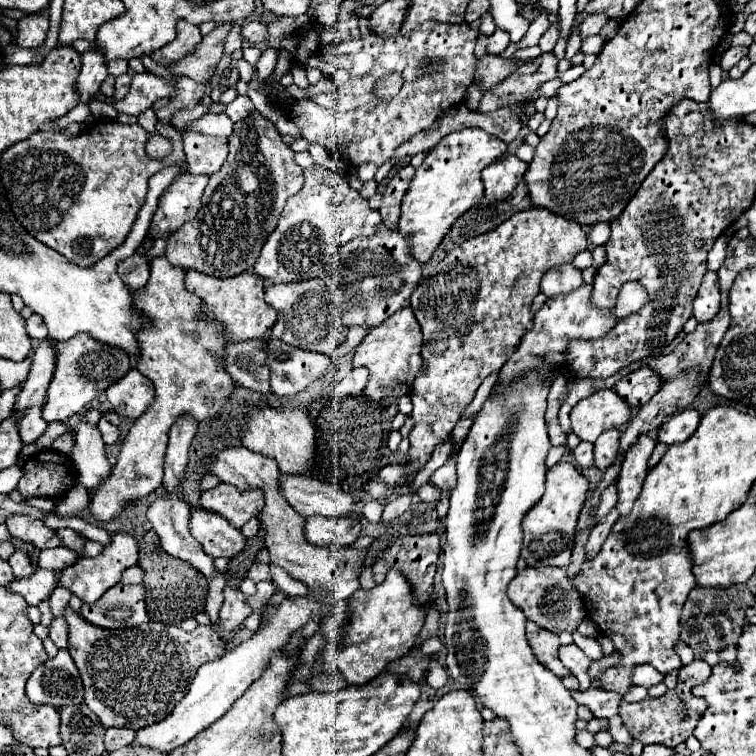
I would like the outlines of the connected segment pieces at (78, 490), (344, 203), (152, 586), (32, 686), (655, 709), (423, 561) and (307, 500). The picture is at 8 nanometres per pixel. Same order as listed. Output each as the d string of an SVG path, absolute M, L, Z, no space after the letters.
M78 483L76 487L72 487L72 489L66 493L64 501L56 507L56 515L58 515L58 517L74 517L74 515L78 515L86 505L88 505L88 489Z
M312 165L310 169L304 169L304 187L288 199L278 227L264 243L252 273L262 279L270 279L272 283L320 277L330 255L354 237L372 237L378 231L378 223L382 223L380 213L370 209L368 201L362 199L358 191L350 189L336 173L320 165Z
M148 531L140 541L138 565L144 571L142 585L146 589L146 611L152 621L160 621L164 625L176 625L182 619L196 617L196 613L204 611L208 597L208 579L200 571L196 571L190 563L166 555L158 545L158 537L154 531Z
M58 651L54 659L38 667L26 683L26 693L30 701L48 703L58 709L64 705L80 705L84 701L84 689L70 653Z
M694 659L690 665L682 667L680 675L678 675L678 687L674 691L668 691L666 695L662 695L658 699L646 697L640 703L622 703L620 717L622 717L624 725L628 727L630 735L642 743L660 743L666 747L676 747L676 745L684 743L692 735L702 713L706 711L706 701L696 697L692 693L692 689L696 685L704 683L708 677L710 677L710 665L702 663L702 659Z
M402 535L394 539L387 550L381 553L372 565L373 578L376 584L384 581L391 567L398 567L410 583L416 587L416 597L424 599L422 593L428 589L428 579L434 583L436 561L440 545L438 535Z
M280 473L278 483L280 483L282 497L302 517L312 517L312 515L338 517L338 515L348 515L354 511L352 495L328 483L322 483L318 479Z

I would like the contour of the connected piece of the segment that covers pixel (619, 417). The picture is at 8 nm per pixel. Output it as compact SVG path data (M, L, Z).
M602 389L574 405L570 413L572 433L576 433L582 441L594 443L600 433L626 425L630 417L630 405L622 401L622 397L618 397L616 391Z

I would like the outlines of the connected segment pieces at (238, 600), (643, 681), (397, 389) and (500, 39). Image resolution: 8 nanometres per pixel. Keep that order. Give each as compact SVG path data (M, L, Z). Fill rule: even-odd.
M226 585L224 605L220 609L220 619L218 619L218 631L220 631L220 637L226 645L234 643L236 629L252 613L252 609L244 603L244 599L246 599L246 595L240 589L234 589L234 587Z
M638 667L634 671L634 683L642 685L646 689L650 689L650 687L662 683L662 681L664 681L664 677L658 671L654 671L654 667Z
M412 309L398 311L398 315L392 315L390 319L386 319L386 323L370 331L364 337L364 341L358 345L352 359L352 367L366 367L370 371L362 395L368 397L370 401L378 401L386 395L392 395L392 397L410 395L414 377L422 369L420 351L422 351L422 331Z
M496 29L494 35L490 35L490 39L488 39L488 53L498 55L498 53L502 53L508 45L510 45L510 35L508 35L508 31Z

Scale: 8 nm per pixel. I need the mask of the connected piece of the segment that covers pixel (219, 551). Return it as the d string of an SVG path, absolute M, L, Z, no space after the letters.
M200 507L192 509L190 531L210 557L232 559L246 547L246 539L238 529L230 527L230 523L226 523L220 515L208 513Z

